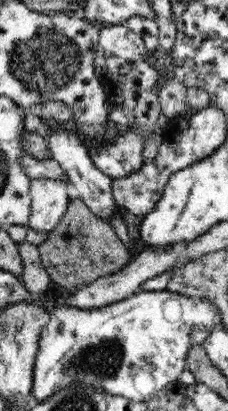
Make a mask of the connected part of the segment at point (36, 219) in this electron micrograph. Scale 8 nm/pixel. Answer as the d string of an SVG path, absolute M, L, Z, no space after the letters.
M50 177L30 180L32 206L27 227L37 233L52 232L58 227L72 203L67 195L69 183L66 179Z

